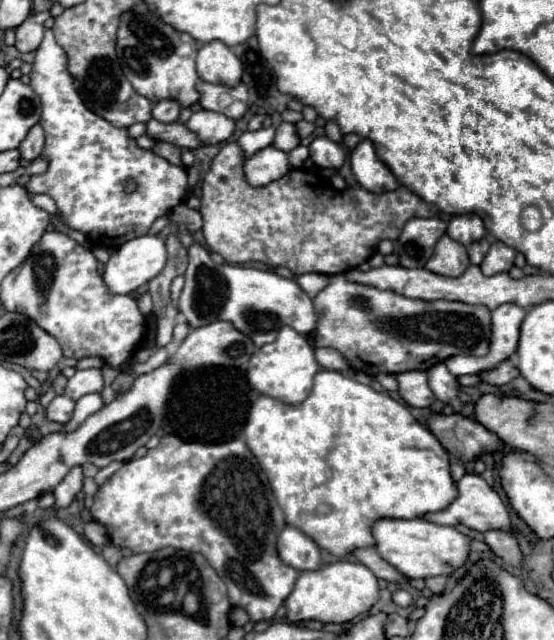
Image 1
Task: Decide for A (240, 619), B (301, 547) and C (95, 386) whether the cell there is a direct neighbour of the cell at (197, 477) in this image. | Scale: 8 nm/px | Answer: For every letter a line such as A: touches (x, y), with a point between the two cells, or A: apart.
A: touches (245, 610)
B: touches (279, 555)
C: apart

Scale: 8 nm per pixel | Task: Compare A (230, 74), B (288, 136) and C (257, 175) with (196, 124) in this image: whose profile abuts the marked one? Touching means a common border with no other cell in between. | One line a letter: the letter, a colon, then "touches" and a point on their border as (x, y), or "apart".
A: apart
B: apart
C: apart

